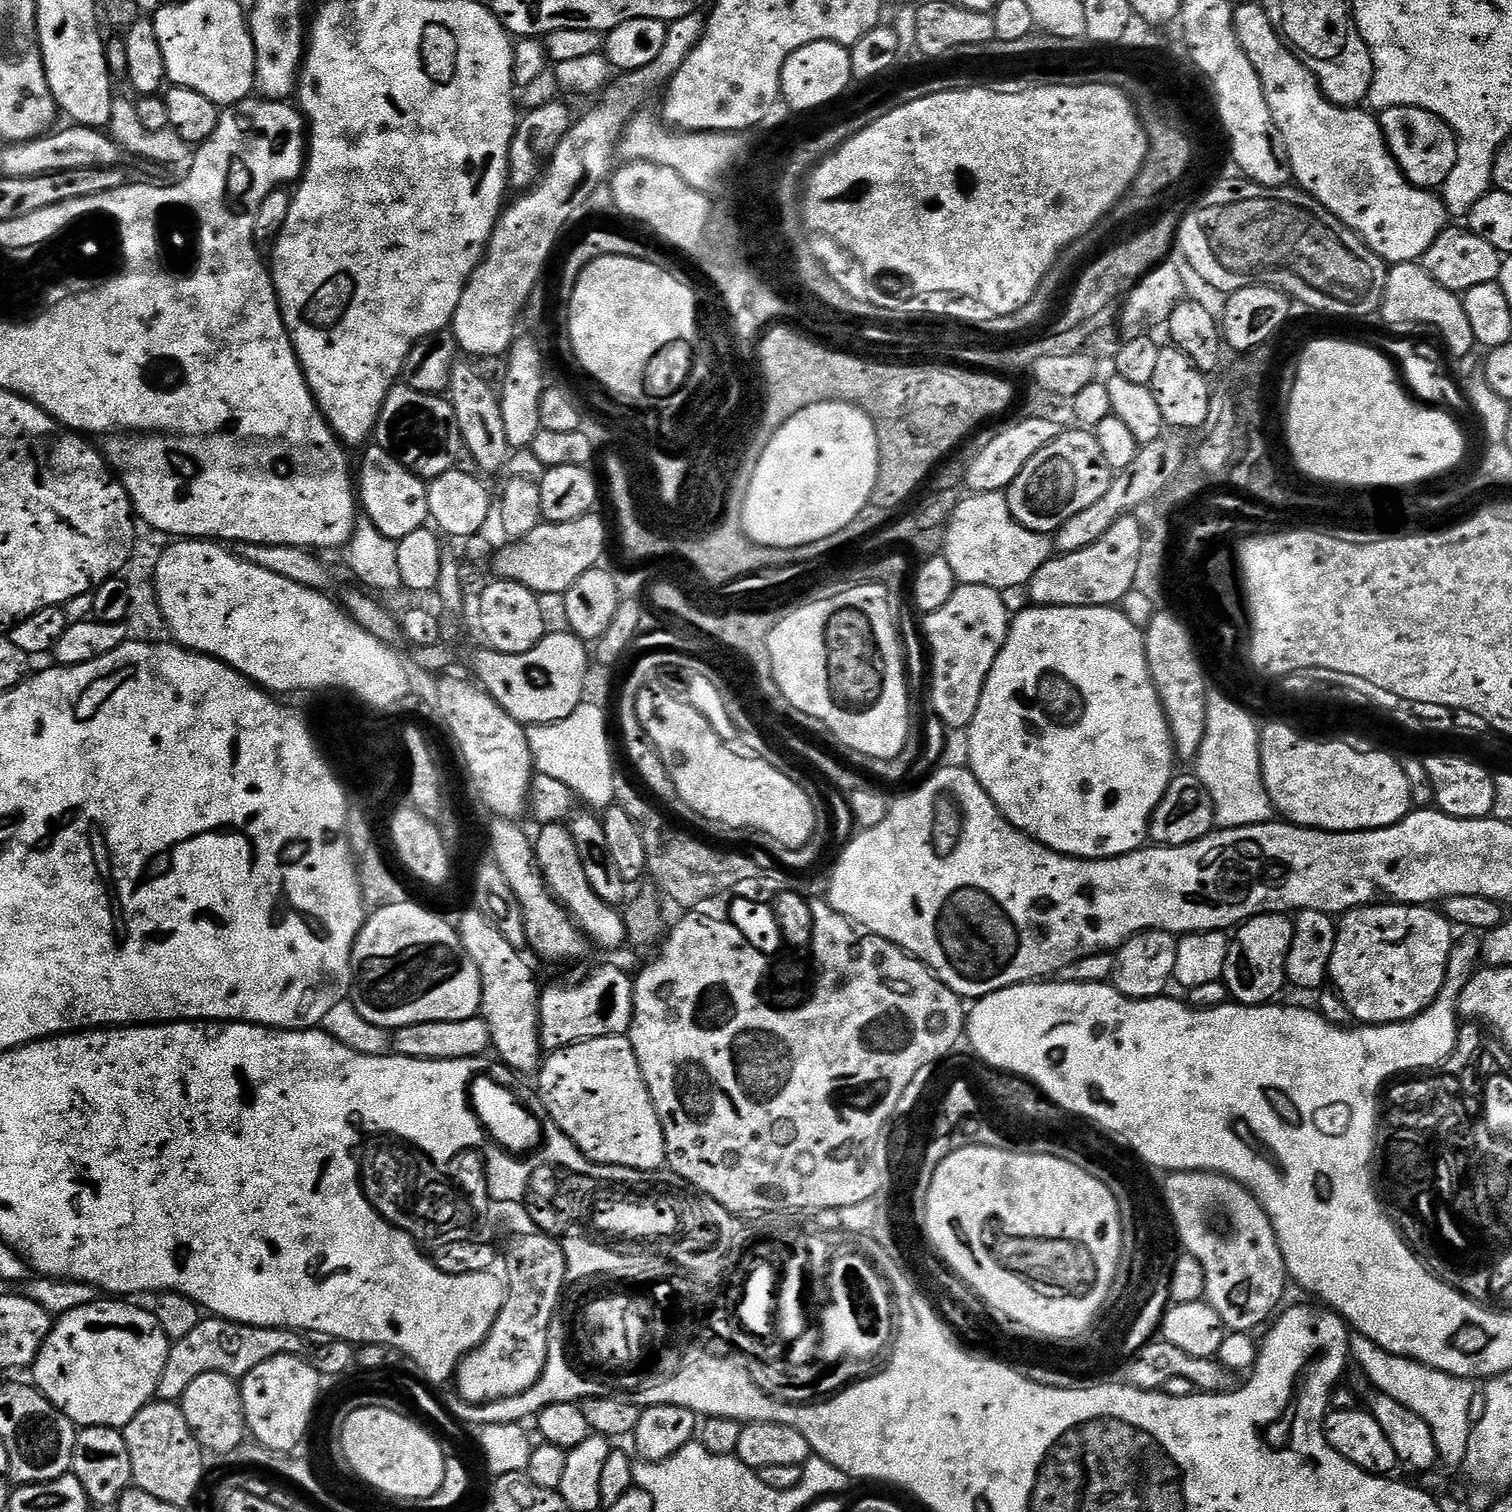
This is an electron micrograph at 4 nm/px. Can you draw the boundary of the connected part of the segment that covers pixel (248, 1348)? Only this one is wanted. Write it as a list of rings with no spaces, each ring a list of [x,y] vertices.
[[[219,1318],[201,1319],[200,1324],[194,1326],[194,1330],[190,1330],[190,1334],[186,1334],[186,1338],[175,1341],[169,1347],[168,1361],[162,1370],[162,1378],[158,1382],[156,1396],[161,1400],[176,1402],[184,1395],[186,1386],[190,1386],[190,1382],[194,1382],[194,1378],[202,1378],[202,1374],[217,1372],[233,1378],[242,1378],[246,1374],[250,1374],[250,1370],[254,1370],[254,1366],[262,1366],[262,1362],[266,1362],[270,1358],[278,1358],[279,1356],[307,1357],[309,1353],[307,1346],[304,1345],[304,1340],[305,1337],[301,1333],[290,1328],[263,1328],[249,1324],[236,1324],[233,1320]]]

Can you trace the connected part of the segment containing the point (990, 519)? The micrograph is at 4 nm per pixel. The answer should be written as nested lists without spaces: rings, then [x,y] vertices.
[[[978,492],[968,494],[957,503],[954,514],[948,519],[948,529],[944,535],[942,554],[946,562],[950,562],[950,570],[954,570],[960,584],[974,586],[990,586],[997,590],[1008,587],[1027,585],[1032,576],[1046,561],[1054,555],[1054,544],[1045,533],[1031,532],[1022,526],[1010,514],[1008,497],[1004,492]]]

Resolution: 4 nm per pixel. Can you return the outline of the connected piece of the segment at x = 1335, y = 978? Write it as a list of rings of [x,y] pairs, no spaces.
[[[1373,902],[1343,913],[1336,929],[1334,954],[1330,958],[1328,974],[1331,983],[1336,983],[1345,1006],[1352,1011],[1352,1016],[1356,1019],[1353,1021],[1361,1025],[1397,1024],[1425,1012],[1436,1001],[1438,994],[1445,991],[1448,960],[1450,964],[1454,956],[1452,931],[1452,921],[1444,917],[1443,911],[1432,906]]]

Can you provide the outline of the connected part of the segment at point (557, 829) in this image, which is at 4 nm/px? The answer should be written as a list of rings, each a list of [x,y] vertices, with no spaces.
[[[560,822],[550,823],[543,825],[539,831],[534,836],[534,851],[536,864],[548,891],[559,900],[575,920],[576,927],[595,947],[596,944],[600,948],[622,947],[624,940],[629,939],[629,934],[621,909],[617,905],[602,902],[602,898],[594,894],[594,886],[590,886],[590,878],[586,878],[586,866],[582,866],[582,858],[578,858],[578,846],[574,846],[574,838],[568,827]]]

